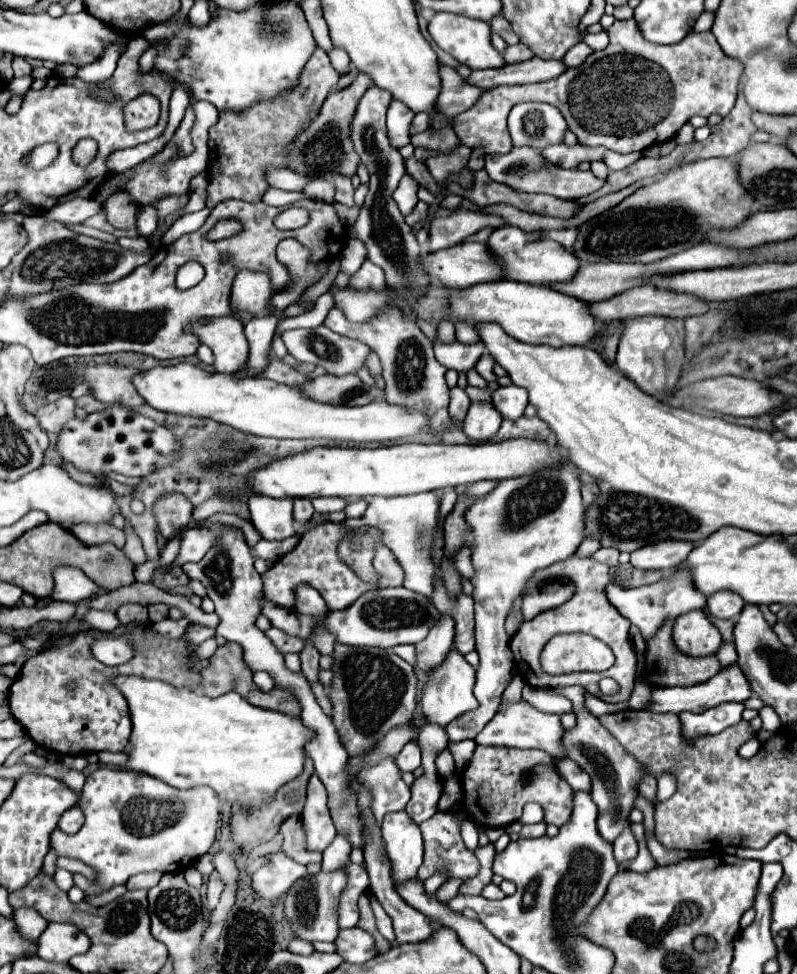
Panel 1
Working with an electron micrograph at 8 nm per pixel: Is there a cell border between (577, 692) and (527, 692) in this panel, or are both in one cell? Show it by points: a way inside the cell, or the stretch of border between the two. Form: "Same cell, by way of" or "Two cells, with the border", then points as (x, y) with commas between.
Two cells, with the border (552, 689), (552, 691), (555, 694), (565, 696), (565, 698), (571, 700), (571, 702), (573, 703), (574, 713)

